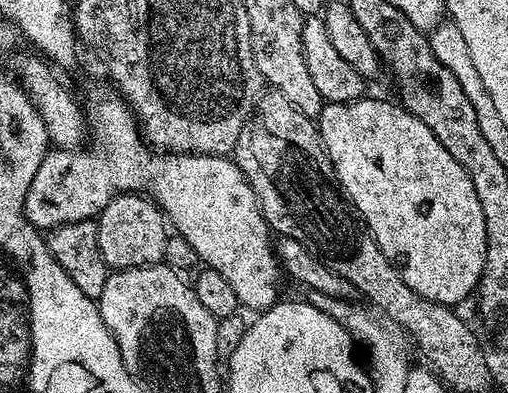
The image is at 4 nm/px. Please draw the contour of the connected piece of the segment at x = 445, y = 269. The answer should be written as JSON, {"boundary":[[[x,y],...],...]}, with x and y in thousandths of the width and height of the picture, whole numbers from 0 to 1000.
{"boundary":[[[719,242],[707,257],[640,265],[626,300],[630,349],[677,494],[748,636],[780,677],[789,710],[827,756],[898,781],[927,746],[931,753],[953,695],[957,557],[949,557],[949,517],[941,517],[941,486],[933,486],[925,445],[862,364],[854,333],[793,265],[774,257],[738,257],[730,242]]]}

